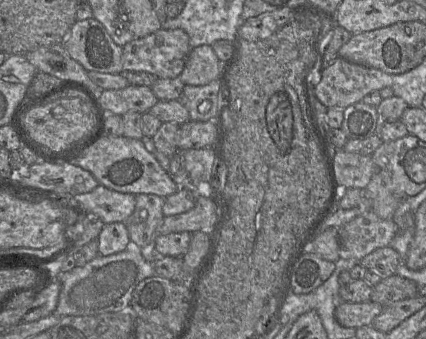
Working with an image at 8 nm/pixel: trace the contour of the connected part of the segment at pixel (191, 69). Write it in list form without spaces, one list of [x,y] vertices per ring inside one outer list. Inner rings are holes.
[[[201,45],[191,49],[179,78],[185,85],[203,86],[220,79],[221,63],[212,46]]]

